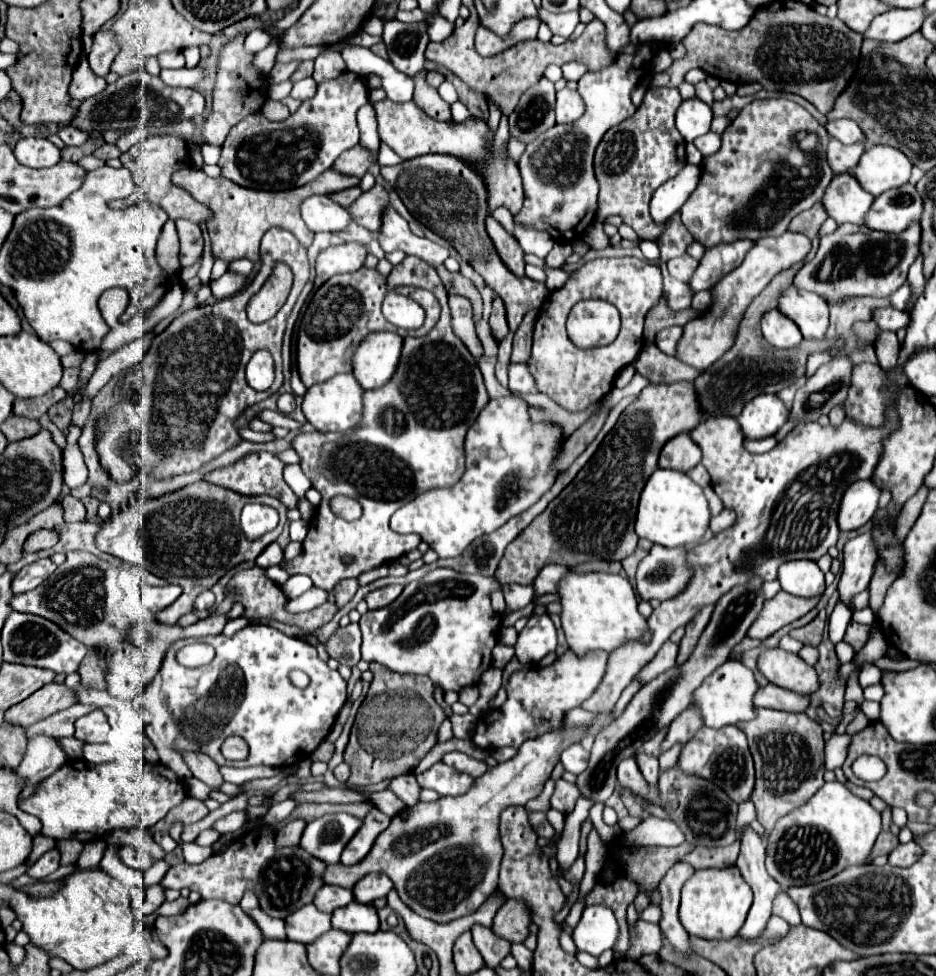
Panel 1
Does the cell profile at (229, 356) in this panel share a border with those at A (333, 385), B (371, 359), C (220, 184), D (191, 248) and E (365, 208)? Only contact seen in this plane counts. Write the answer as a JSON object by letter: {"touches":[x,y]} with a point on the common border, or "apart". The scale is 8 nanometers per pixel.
{"A":"apart","B":"apart","C":{"touches":[284,229]},"D":"apart","E":"apart"}

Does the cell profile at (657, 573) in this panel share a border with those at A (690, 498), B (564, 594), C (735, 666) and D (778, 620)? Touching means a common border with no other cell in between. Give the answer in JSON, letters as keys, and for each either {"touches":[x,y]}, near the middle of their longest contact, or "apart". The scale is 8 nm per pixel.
{"A":{"touches":[670,547]},"B":{"touches":[636,594]},"C":"apart","D":"apart"}

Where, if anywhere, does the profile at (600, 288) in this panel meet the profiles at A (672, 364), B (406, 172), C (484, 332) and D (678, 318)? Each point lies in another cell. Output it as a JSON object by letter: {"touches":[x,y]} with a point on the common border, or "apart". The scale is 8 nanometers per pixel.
{"A":{"touches":[637,353]},"B":{"touches":[543,301]},"C":"apart","D":{"touches":[644,320]}}

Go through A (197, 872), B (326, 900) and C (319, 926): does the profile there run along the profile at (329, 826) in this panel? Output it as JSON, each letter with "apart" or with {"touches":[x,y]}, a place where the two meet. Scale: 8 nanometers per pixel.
{"A":{"touches":[312,855]},"B":"apart","C":"apart"}

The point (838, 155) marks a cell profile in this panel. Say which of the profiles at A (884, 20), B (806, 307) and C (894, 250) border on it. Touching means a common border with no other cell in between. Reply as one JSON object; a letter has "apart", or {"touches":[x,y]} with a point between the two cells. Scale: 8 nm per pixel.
{"A":"apart","B":"apart","C":"apart"}

